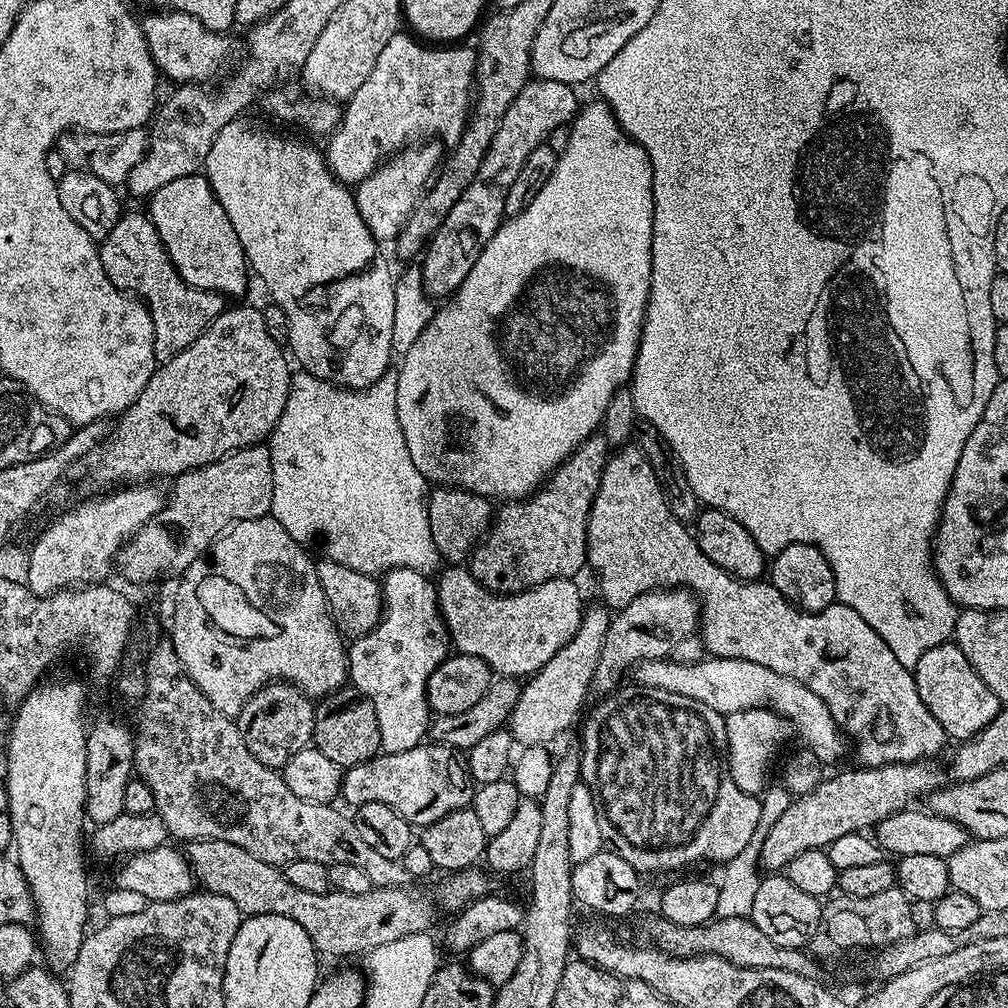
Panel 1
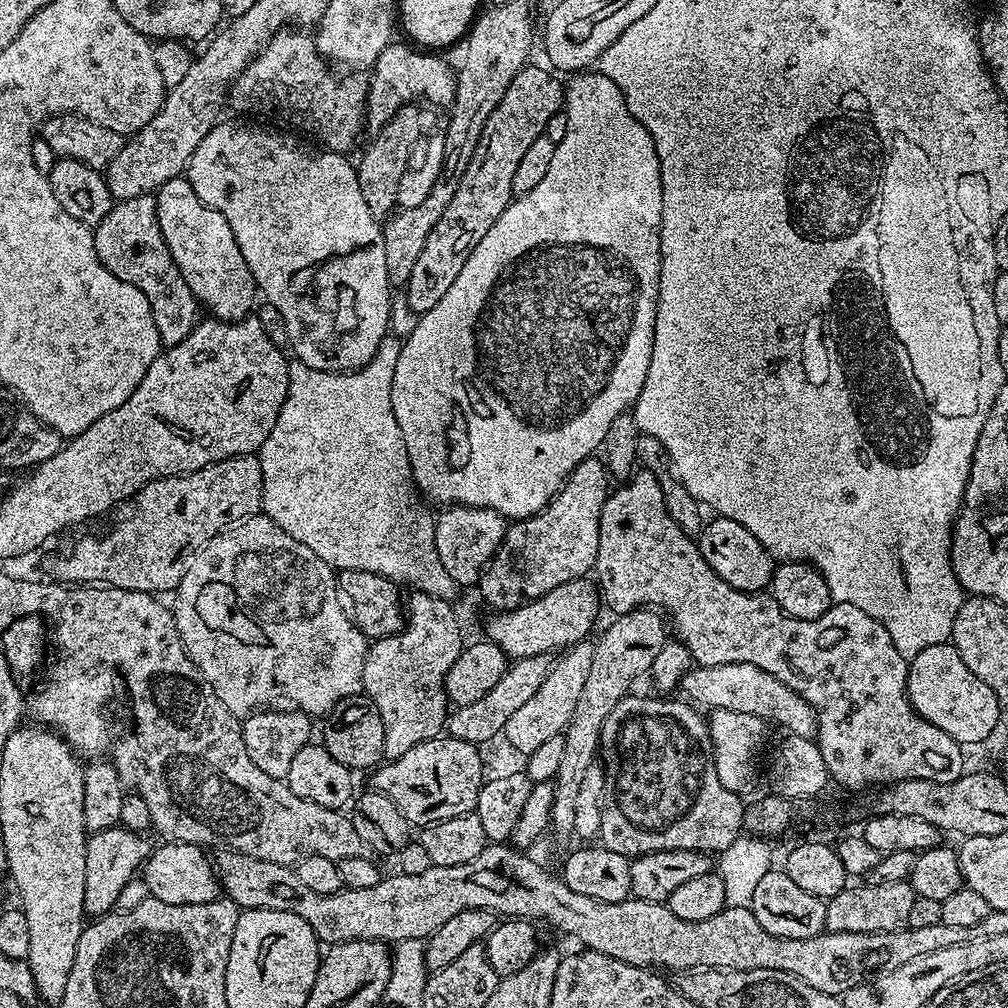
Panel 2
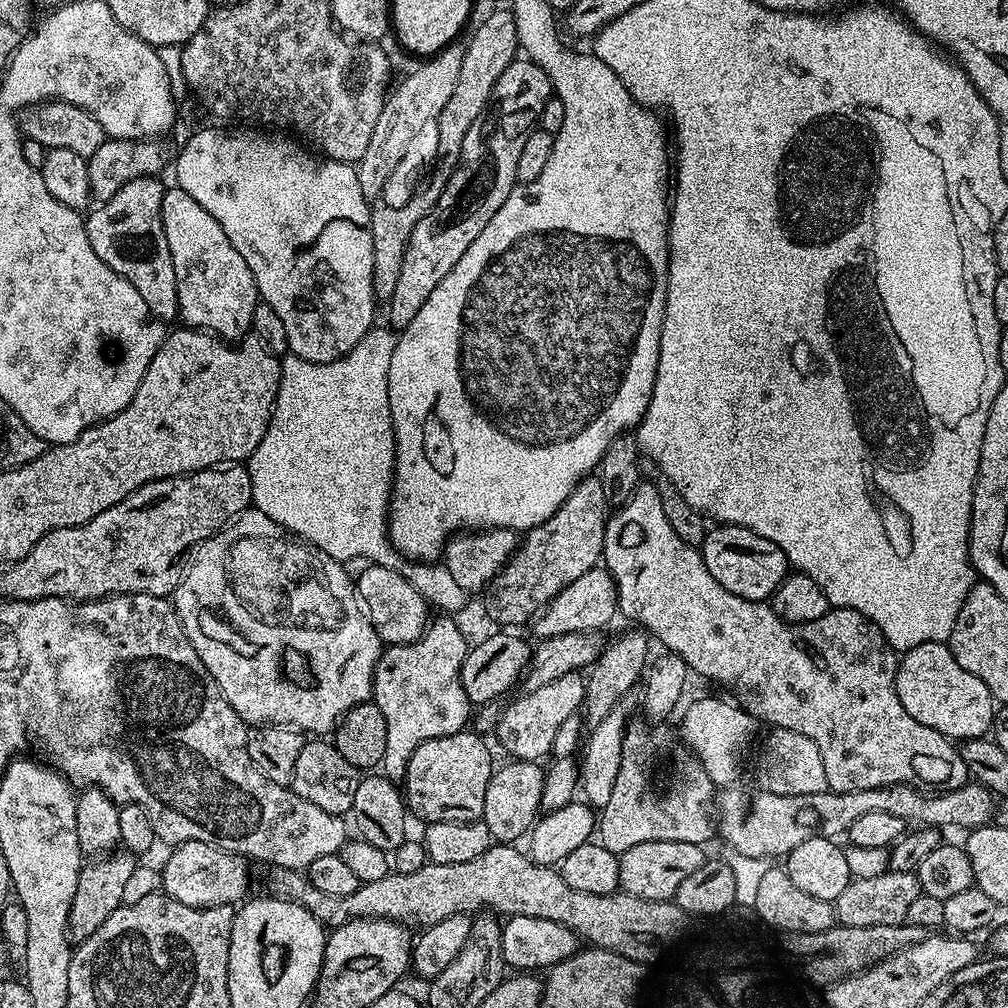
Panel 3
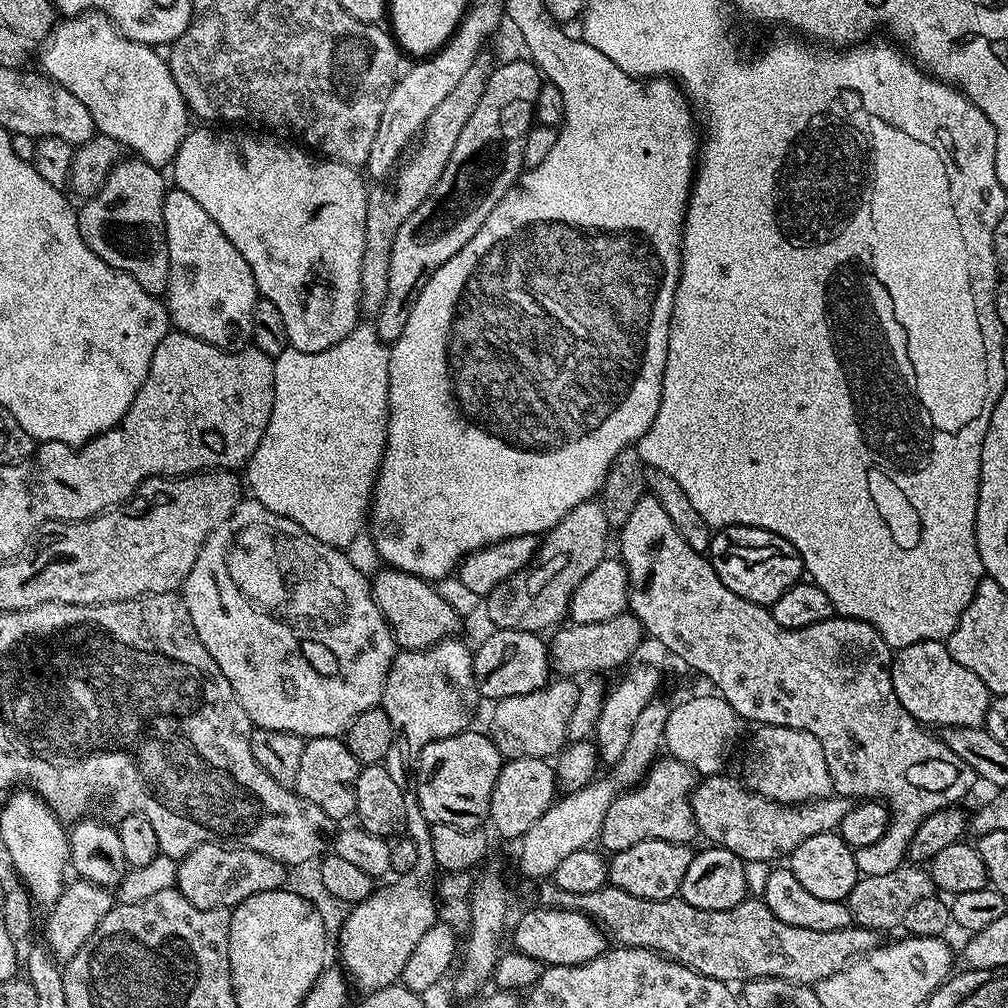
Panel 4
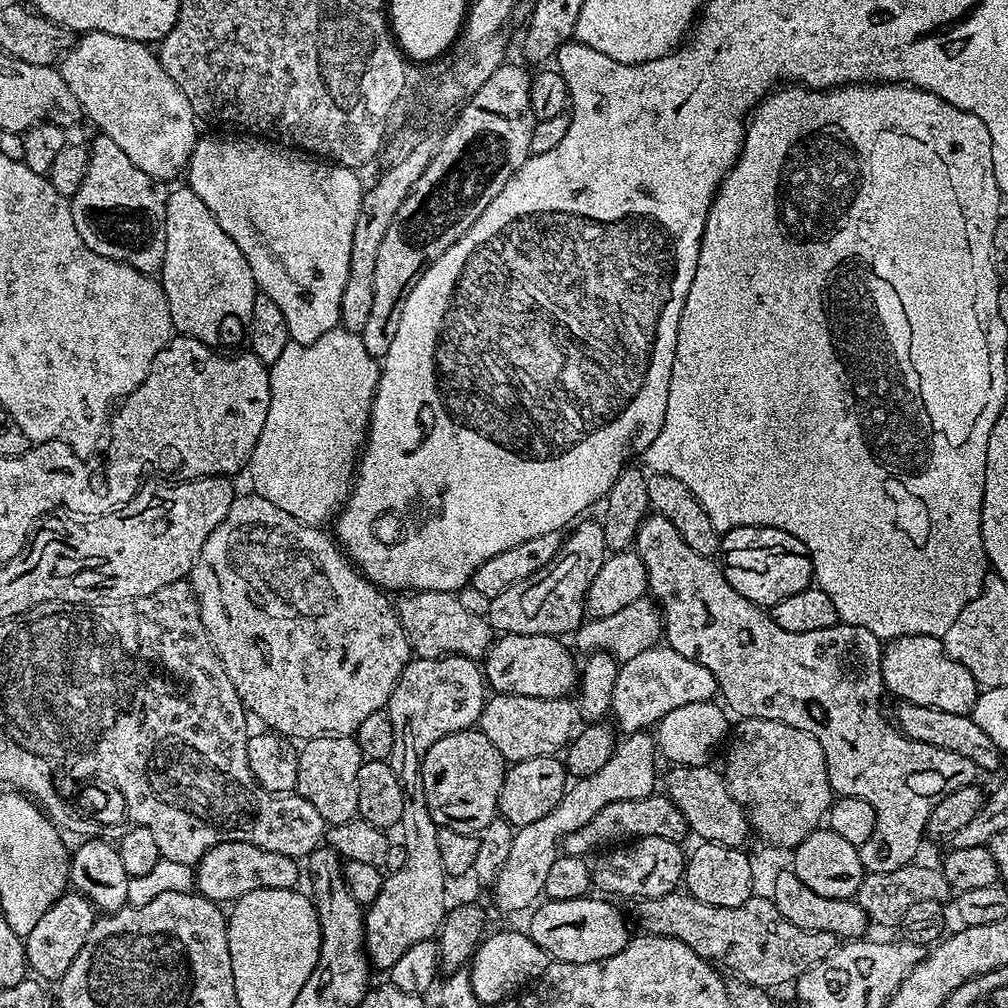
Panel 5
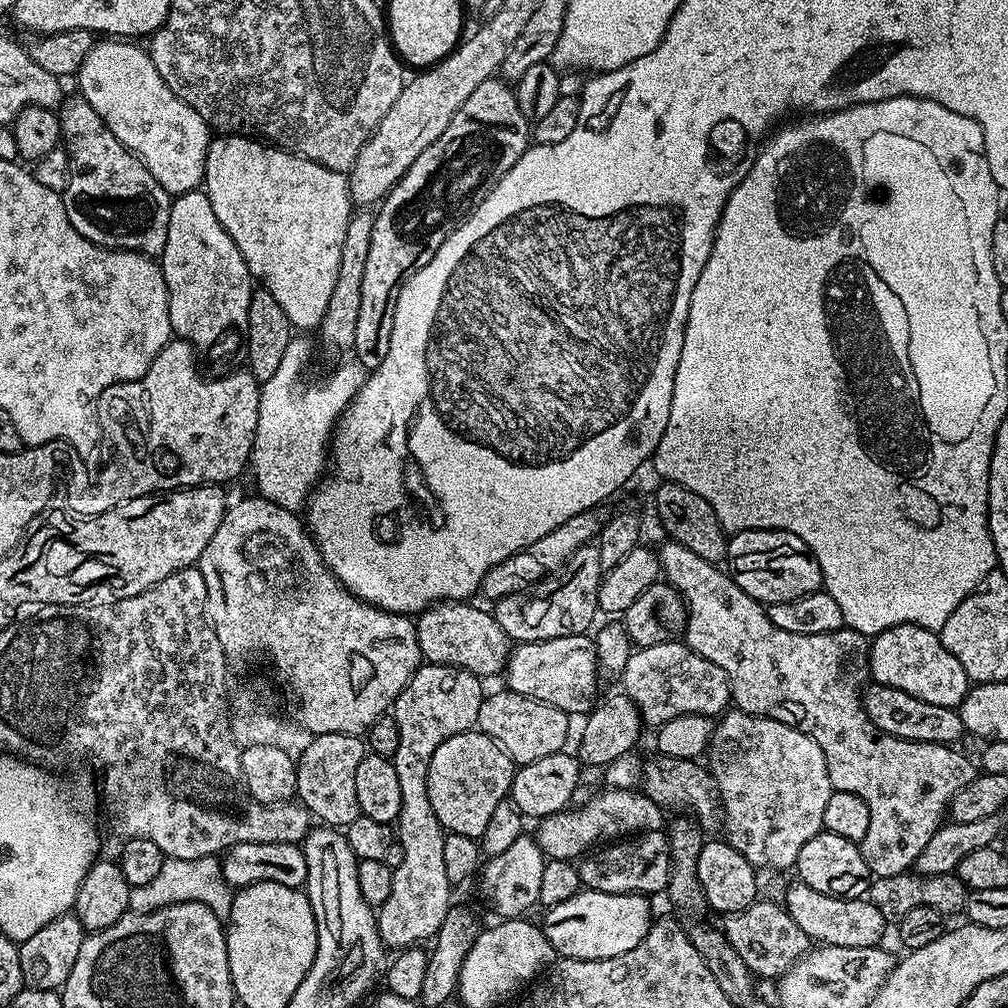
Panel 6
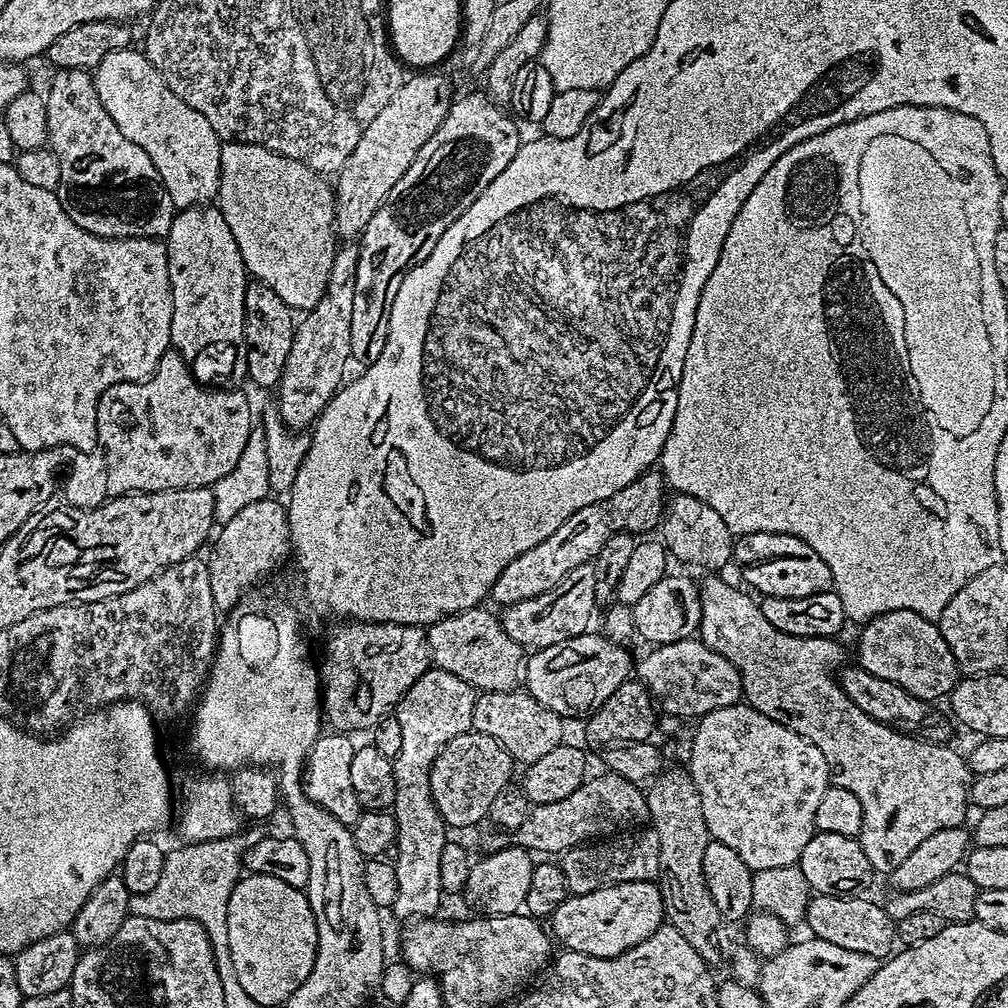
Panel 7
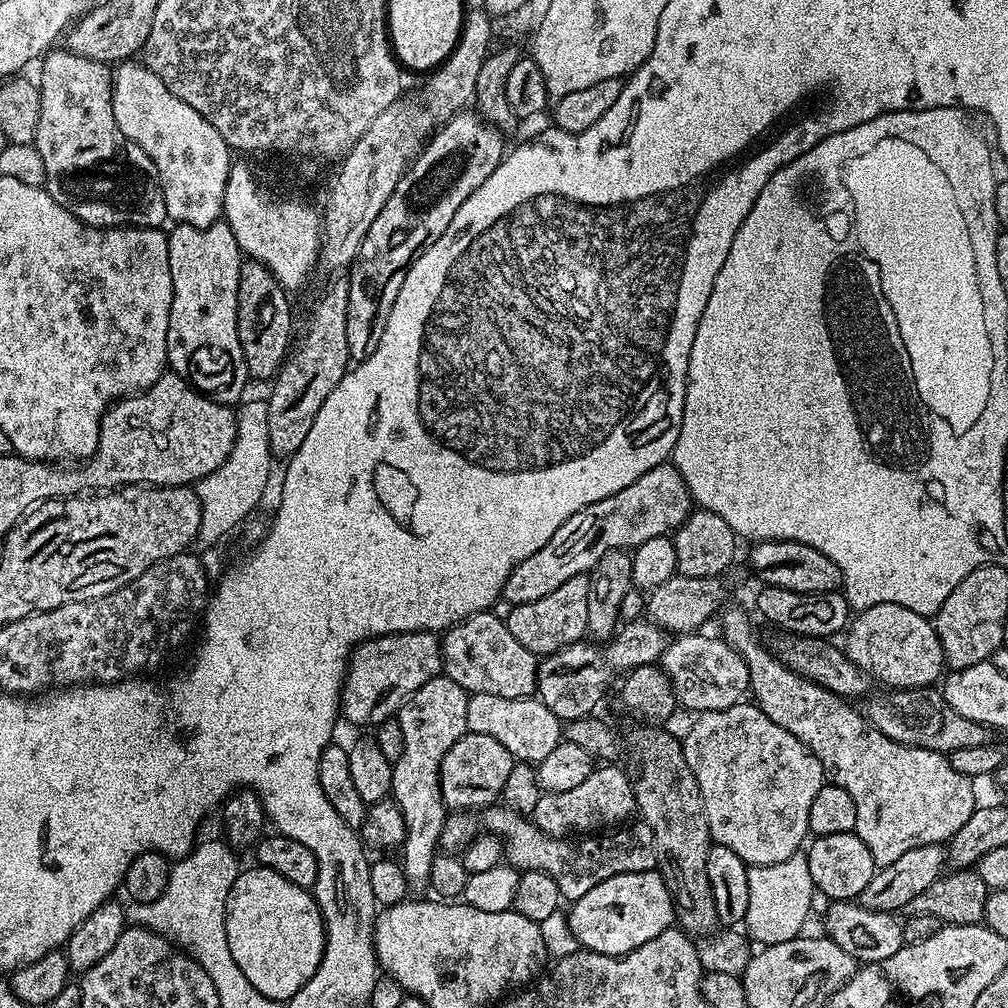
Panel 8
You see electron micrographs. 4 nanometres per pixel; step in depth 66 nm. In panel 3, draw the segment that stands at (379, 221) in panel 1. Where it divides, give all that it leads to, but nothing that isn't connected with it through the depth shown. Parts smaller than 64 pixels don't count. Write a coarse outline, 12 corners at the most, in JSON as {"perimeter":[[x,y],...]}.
{"perimeter":[[453,42],[389,91],[355,165],[375,201],[408,147],[446,106],[463,47]]}

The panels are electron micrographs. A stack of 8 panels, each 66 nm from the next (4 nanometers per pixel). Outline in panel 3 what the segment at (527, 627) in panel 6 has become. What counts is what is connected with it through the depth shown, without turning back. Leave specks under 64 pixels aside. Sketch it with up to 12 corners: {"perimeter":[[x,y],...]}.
{"perimeter":[[581,480],[523,533],[483,597],[529,623],[604,554],[610,505]]}

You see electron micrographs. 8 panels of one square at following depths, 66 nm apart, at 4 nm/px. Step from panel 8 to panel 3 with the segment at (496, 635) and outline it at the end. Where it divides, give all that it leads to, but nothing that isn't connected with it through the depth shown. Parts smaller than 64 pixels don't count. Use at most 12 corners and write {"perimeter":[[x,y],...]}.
{"perimeter":[[369,563],[354,583],[385,645],[428,629],[430,605],[399,568]]}

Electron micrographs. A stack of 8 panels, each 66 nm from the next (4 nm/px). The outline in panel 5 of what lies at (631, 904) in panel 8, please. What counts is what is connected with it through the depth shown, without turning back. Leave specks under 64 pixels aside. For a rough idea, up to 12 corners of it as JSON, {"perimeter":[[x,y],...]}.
{"perimeter":[[545,899],[528,937],[553,961],[610,958],[630,939],[611,899]]}

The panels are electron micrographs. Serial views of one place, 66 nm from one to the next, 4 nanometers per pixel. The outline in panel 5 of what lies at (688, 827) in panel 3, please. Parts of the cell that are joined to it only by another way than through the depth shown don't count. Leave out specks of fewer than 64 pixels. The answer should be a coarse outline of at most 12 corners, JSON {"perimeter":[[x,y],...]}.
{"perimeter":[[667,795],[620,800],[564,837],[566,856],[641,836],[680,842],[684,819]]}

